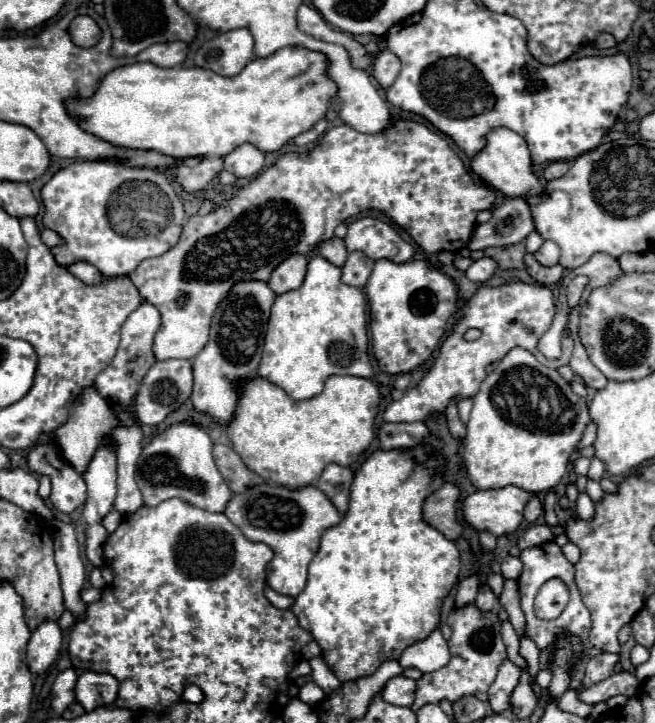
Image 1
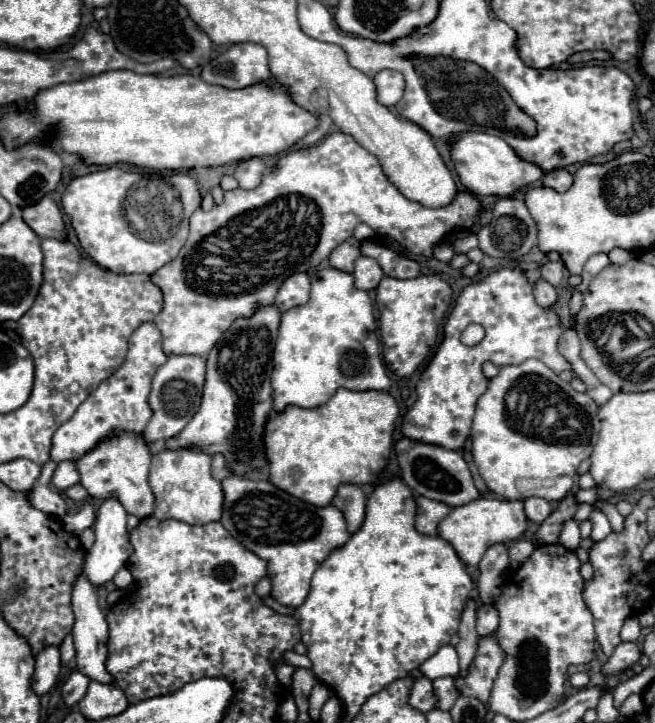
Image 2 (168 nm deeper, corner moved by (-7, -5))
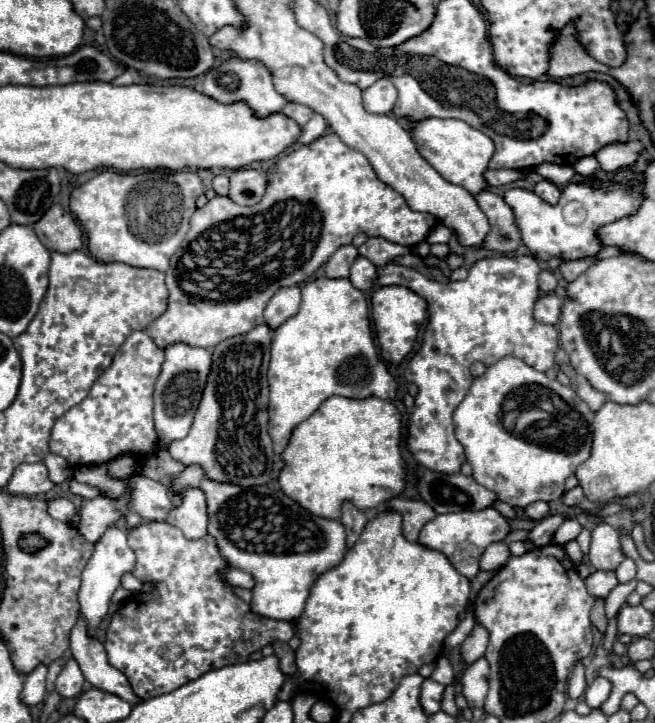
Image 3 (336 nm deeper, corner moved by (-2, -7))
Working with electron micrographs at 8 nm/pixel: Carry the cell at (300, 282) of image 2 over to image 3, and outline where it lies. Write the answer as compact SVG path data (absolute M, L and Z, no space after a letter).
M300 286L280 288L270 298L270 302L268 302L266 310L264 310L264 320L274 330L282 322L286 322L290 316L294 316L298 312L298 306L300 306Z

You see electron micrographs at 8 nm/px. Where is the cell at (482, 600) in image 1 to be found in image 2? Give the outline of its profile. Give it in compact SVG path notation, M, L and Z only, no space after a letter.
M481 604L477 610L477 634L483 636L491 636L495 634L499 624L499 614L495 610L493 604Z

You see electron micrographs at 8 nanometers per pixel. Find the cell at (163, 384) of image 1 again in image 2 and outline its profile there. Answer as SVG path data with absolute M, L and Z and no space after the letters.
M171 354L169 360L157 370L153 378L153 388L149 396L149 404L153 408L153 418L149 420L143 440L145 444L167 440L177 436L187 422L195 416L201 404L201 392L205 384L205 358L203 356L189 356L189 354Z

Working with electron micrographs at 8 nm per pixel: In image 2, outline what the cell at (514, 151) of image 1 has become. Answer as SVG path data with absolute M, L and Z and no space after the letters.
M461 132L449 140L451 160L461 184L477 196L511 196L519 188L537 182L545 172L531 162L525 162L513 154L513 148L497 136L485 132Z

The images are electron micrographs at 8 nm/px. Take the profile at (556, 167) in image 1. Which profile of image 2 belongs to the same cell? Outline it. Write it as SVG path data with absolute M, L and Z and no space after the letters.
M551 170L543 176L543 186L553 188L557 192L565 192L573 184L573 176L567 170Z

